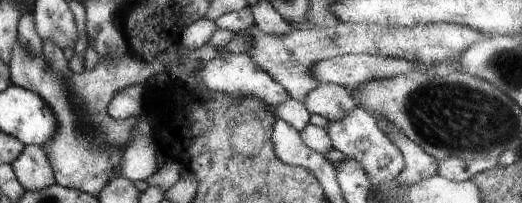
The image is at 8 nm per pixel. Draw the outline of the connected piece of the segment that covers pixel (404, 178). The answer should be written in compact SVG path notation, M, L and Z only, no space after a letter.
M385 130L382 132L402 154L404 166L401 172L395 176L397 186L411 186L419 184L419 180L437 174L437 160L423 152L423 149L415 142L411 142L399 130Z

